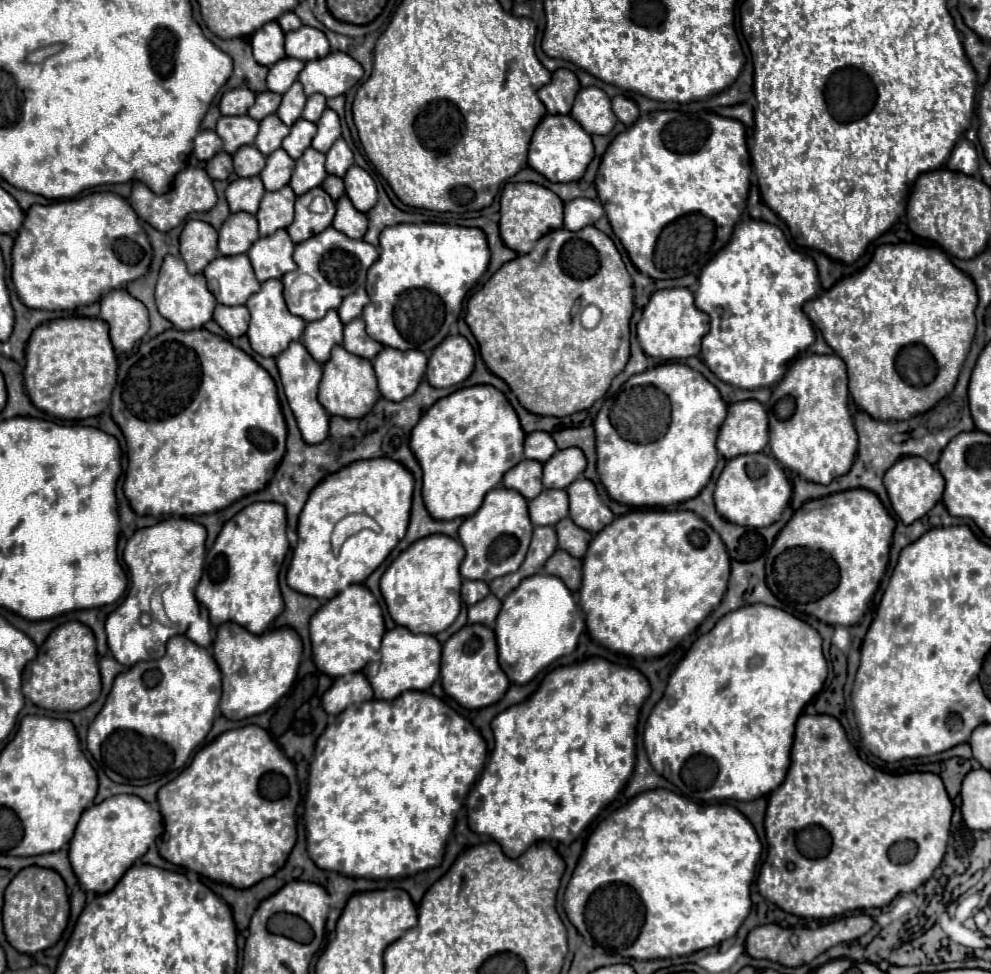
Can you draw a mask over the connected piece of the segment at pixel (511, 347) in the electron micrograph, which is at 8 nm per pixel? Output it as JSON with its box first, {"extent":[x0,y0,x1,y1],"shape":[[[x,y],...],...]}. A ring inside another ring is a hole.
{"extent":[466,227,634,417],"shape":[[[584,227],[582,231],[568,231],[568,229],[558,229],[558,231],[550,231],[548,237],[544,237],[542,241],[536,243],[536,247],[526,253],[526,255],[518,255],[518,259],[512,259],[510,263],[504,263],[486,283],[484,287],[474,293],[468,299],[468,313],[466,313],[466,323],[472,331],[472,335],[478,341],[480,347],[480,355],[486,363],[486,367],[498,375],[500,379],[504,379],[510,387],[510,391],[518,397],[520,405],[524,409],[528,409],[530,413],[536,415],[552,415],[552,417],[566,417],[572,415],[576,411],[588,409],[592,407],[610,387],[612,379],[626,367],[628,357],[630,357],[630,317],[634,313],[634,293],[632,293],[632,279],[622,263],[622,257],[614,245],[614,241],[598,231],[596,227]]]}

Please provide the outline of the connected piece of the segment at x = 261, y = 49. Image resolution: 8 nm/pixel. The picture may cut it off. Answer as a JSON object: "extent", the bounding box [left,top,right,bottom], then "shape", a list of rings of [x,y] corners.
{"extent":[250,21,286,67],"shape":[[[270,21],[264,27],[260,27],[250,37],[250,43],[254,49],[254,59],[268,67],[286,55],[284,53],[284,31],[278,27],[276,21]]]}

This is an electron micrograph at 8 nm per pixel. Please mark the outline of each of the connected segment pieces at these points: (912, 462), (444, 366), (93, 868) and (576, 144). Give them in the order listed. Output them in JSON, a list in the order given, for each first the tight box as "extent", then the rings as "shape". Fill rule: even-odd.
[{"extent":[884,457,944,525],"shape":[[[902,457],[902,459],[898,459],[898,463],[894,463],[894,467],[890,467],[890,471],[886,471],[884,487],[886,487],[896,515],[902,519],[902,523],[910,525],[916,519],[924,517],[942,499],[944,477],[940,475],[940,471],[934,465],[930,465],[922,457]]]},{"extent":[426,335,474,387],"shape":[[[448,335],[428,359],[426,381],[432,387],[462,383],[474,369],[474,349],[462,335]]]},{"extent":[70,795,164,893],"shape":[[[114,795],[88,807],[70,841],[70,863],[84,891],[108,893],[148,847],[162,835],[164,823],[160,811],[136,795]]]},{"extent":[528,115,594,183],"shape":[[[546,115],[532,135],[528,165],[554,183],[570,183],[578,181],[584,175],[592,157],[594,157],[592,137],[584,131],[580,123],[574,123],[570,115]]]}]

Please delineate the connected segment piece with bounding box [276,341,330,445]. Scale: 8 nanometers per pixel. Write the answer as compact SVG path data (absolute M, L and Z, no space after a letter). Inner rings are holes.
M300 341L290 343L290 347L286 351L282 351L282 355L276 357L278 363L278 371L280 371L280 379L284 385L284 393L288 397L290 409L298 421L298 427L302 431L302 437L306 443L314 445L326 439L328 435L328 411L320 405L318 401L318 383L322 379L322 365L314 363L314 359L310 359L310 353L306 351L306 347L302 347Z

